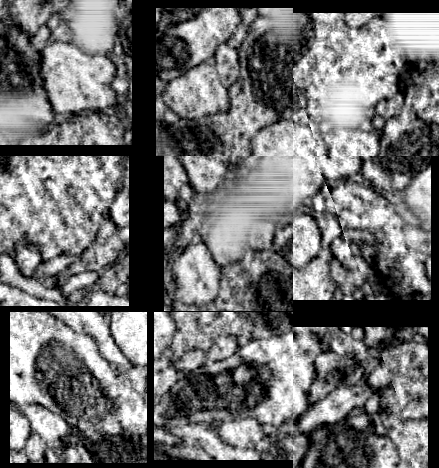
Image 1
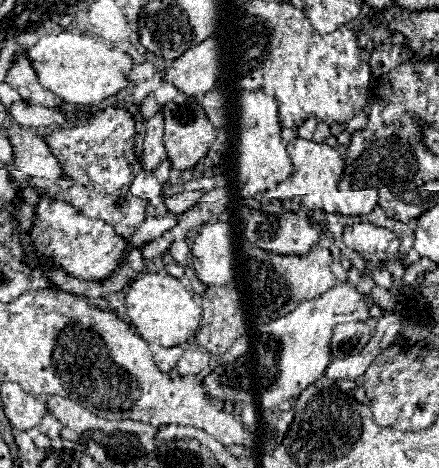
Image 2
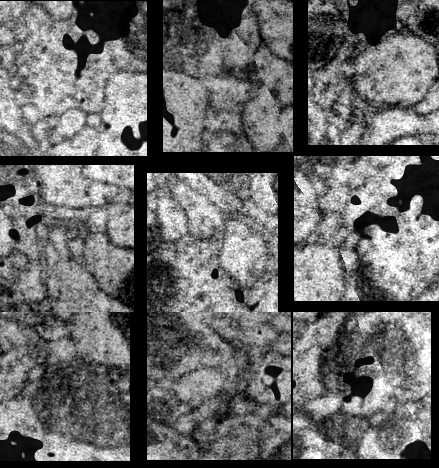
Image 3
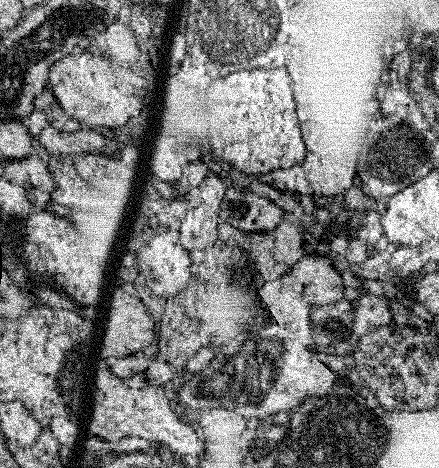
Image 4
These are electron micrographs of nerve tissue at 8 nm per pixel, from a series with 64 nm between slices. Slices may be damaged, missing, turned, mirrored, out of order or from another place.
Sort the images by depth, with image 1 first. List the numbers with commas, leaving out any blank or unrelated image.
1, 2, 4, 3

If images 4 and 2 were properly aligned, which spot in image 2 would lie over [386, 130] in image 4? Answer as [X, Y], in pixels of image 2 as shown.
[373, 149]

